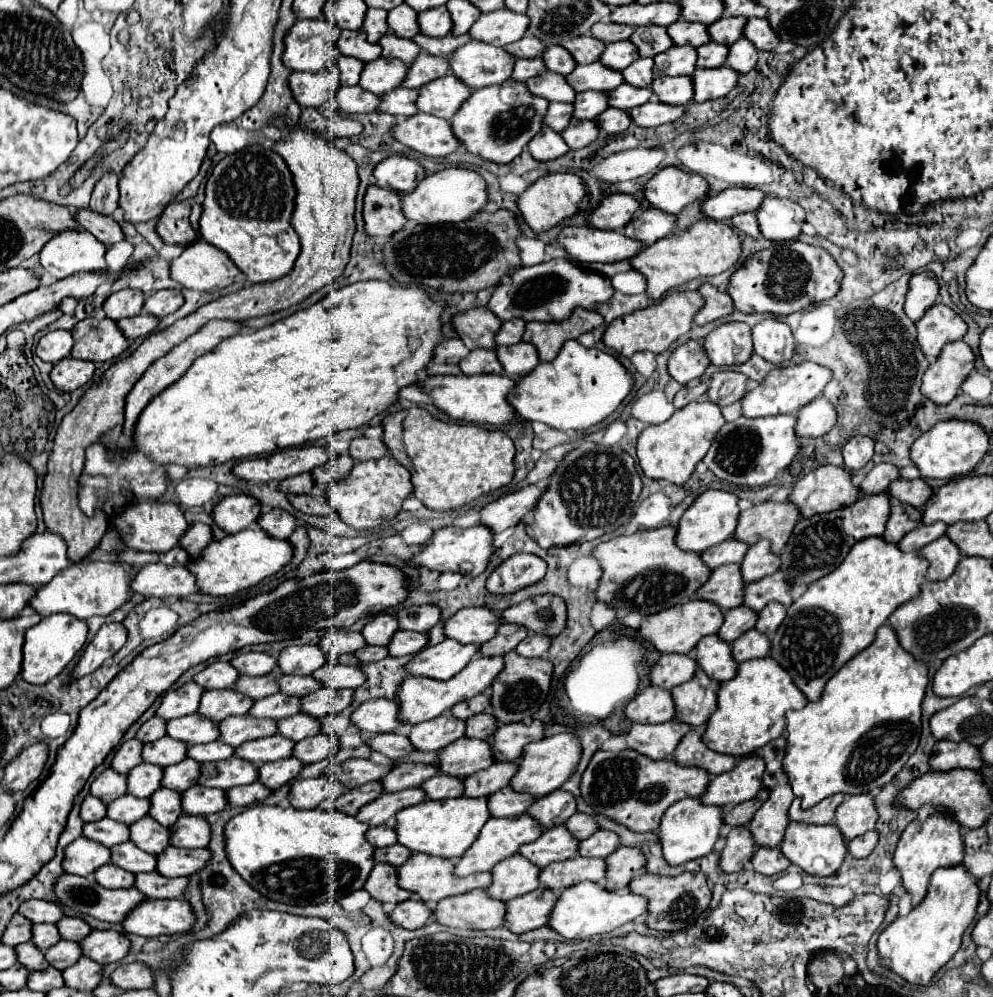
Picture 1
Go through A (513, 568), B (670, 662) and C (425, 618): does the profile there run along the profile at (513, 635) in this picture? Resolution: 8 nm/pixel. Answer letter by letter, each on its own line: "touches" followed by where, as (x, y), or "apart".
A: apart
B: apart
C: apart

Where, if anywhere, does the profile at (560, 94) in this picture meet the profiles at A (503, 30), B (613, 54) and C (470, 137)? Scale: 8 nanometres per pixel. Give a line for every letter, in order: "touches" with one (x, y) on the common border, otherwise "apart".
A: apart
B: apart
C: touches (535, 94)

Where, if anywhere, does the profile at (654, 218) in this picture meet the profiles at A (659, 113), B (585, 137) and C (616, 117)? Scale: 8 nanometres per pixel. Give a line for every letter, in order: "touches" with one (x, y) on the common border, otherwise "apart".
A: apart
B: apart
C: apart

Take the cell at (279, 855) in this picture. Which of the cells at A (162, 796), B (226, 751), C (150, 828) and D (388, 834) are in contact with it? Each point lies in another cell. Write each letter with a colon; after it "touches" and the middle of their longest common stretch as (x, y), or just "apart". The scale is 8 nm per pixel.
A: apart
B: apart
C: apart
D: touches (366, 840)

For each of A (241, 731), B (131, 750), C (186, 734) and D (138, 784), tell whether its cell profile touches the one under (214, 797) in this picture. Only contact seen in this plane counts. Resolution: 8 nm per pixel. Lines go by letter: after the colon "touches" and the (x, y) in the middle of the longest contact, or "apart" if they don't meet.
A: apart
B: apart
C: apart
D: apart

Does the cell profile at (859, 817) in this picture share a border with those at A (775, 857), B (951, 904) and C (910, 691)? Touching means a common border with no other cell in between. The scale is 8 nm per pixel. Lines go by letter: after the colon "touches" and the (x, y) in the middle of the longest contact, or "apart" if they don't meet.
A: apart
B: apart
C: touches (861, 793)

